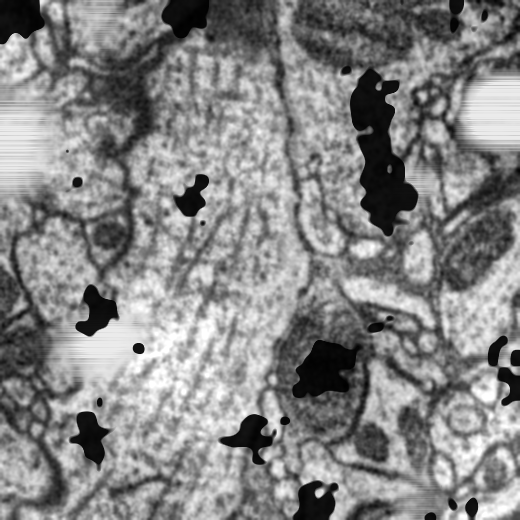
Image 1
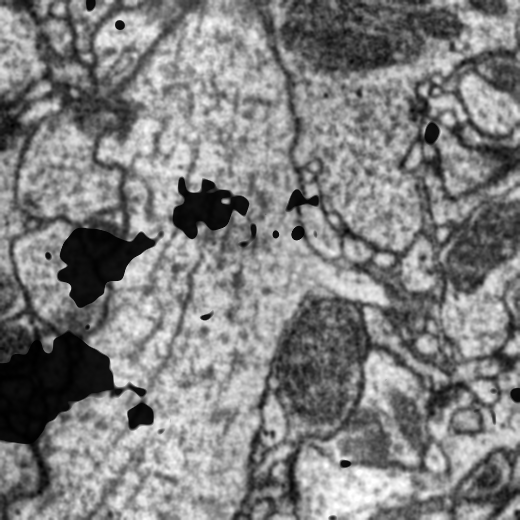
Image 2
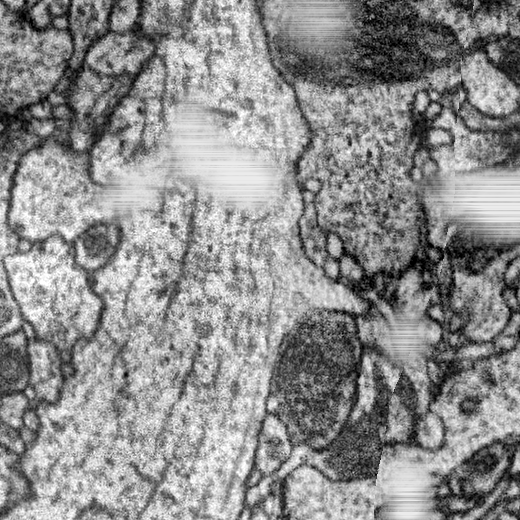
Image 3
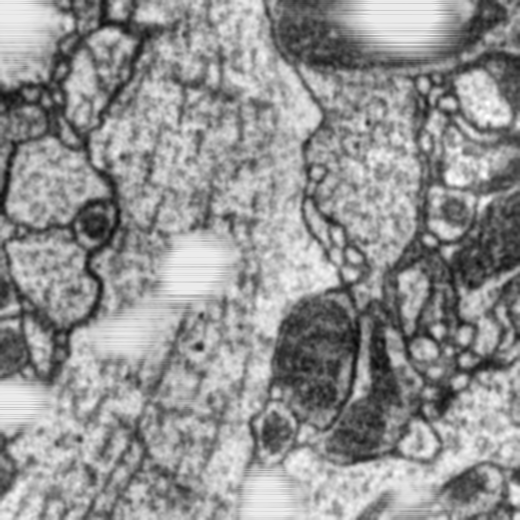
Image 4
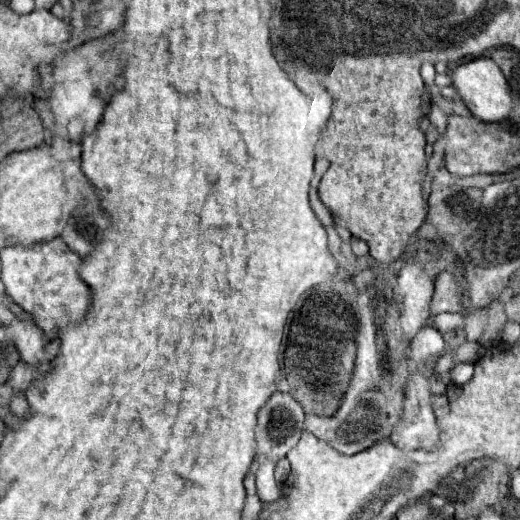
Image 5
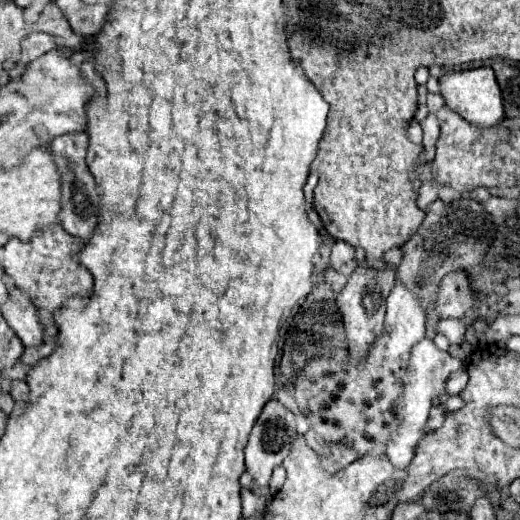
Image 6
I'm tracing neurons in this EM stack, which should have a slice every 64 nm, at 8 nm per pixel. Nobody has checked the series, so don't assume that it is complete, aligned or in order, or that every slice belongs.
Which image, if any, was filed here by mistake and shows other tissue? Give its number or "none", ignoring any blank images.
none

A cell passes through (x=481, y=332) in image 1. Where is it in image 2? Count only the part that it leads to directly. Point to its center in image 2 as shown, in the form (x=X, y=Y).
(x=502, y=240)

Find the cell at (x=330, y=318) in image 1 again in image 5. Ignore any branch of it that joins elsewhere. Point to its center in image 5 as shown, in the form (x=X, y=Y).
(x=320, y=357)

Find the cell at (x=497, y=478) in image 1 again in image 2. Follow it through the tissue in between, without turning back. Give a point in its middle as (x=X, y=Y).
(x=491, y=479)

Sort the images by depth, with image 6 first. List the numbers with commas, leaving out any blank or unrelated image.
6, 5, 4, 3, 2, 1

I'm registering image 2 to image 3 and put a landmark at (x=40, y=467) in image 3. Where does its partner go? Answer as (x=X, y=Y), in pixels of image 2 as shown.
(x=42, y=450)

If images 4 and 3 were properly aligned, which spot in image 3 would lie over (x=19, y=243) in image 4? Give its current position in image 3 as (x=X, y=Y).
(x=17, y=260)

